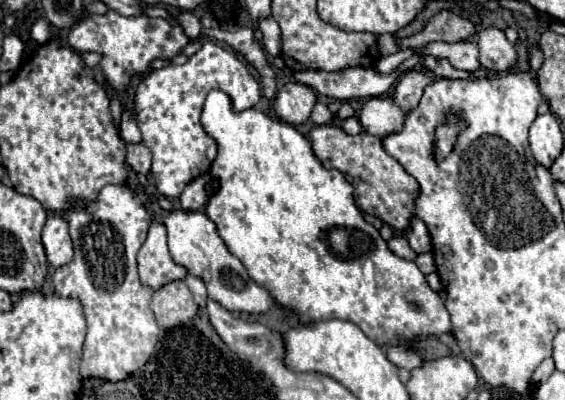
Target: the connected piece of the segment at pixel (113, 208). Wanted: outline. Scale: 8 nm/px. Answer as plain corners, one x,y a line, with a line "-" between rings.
106,185
96,203
70,209
66,219
74,241
74,261
56,269
54,293
76,297
84,305
88,333
80,373
86,379
124,381
146,365
158,343
160,327
150,309
154,291
140,281
136,267
136,255
146,241
152,213
138,189

